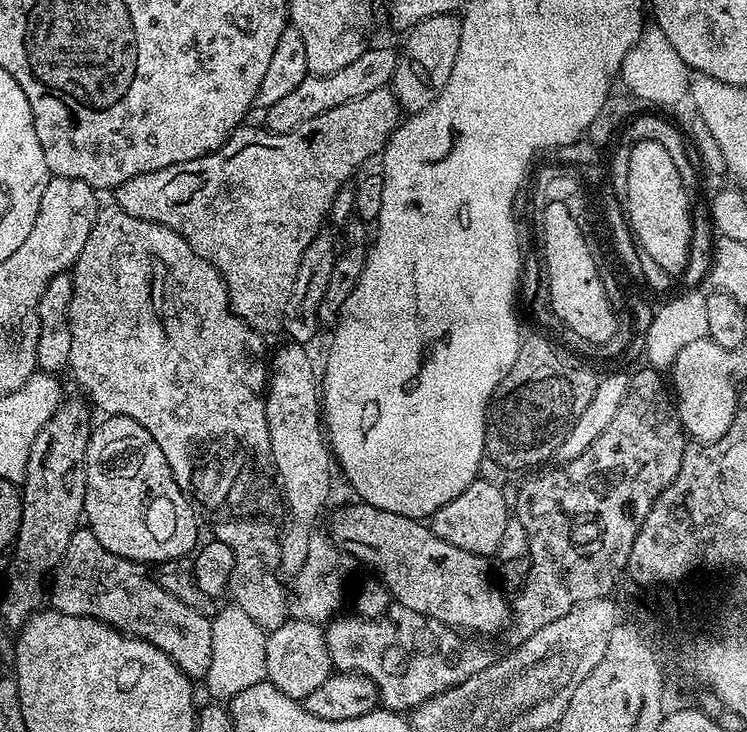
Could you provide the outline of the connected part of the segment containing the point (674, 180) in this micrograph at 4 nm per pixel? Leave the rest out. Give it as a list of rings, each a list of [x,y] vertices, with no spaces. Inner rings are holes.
[[[638,142],[631,145],[630,171],[626,177],[626,220],[632,223],[632,232],[640,242],[639,251],[645,252],[662,270],[666,270],[674,278],[683,277],[686,270],[687,259],[690,255],[690,242],[692,234],[693,205],[688,205],[690,193],[682,186],[682,177],[674,167],[674,162],[659,142]]]

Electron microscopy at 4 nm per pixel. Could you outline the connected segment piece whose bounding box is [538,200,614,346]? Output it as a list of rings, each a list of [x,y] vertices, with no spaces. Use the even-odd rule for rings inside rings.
[[[548,201],[545,203],[540,217],[540,236],[544,239],[544,264],[548,267],[548,297],[546,303],[557,315],[561,325],[569,328],[588,346],[608,344],[612,335],[612,312],[608,312],[608,304],[604,304],[604,292],[600,292],[600,280],[596,280],[596,272],[592,272],[592,260],[588,257],[588,248],[584,248],[584,240],[580,240],[580,232],[576,232],[576,224],[572,224],[572,216],[560,204]]]

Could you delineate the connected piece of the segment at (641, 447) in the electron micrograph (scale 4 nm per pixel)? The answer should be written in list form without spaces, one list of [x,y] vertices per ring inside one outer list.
[[[644,366],[641,372],[635,373],[633,371],[630,376],[626,398],[622,398],[622,406],[618,406],[618,414],[614,414],[609,428],[587,448],[586,454],[578,454],[578,458],[555,466],[556,468],[550,469],[549,472],[537,471],[535,474],[532,474],[537,474],[537,476],[530,477],[517,490],[516,500],[514,496],[514,516],[515,519],[522,522],[522,526],[528,532],[527,557],[532,561],[532,568],[528,572],[527,582],[525,582],[523,588],[515,593],[516,600],[514,596],[510,604],[511,611],[514,613],[514,624],[516,620],[515,639],[517,641],[530,638],[530,634],[542,630],[542,626],[550,626],[550,622],[554,622],[557,618],[562,618],[562,614],[570,614],[570,610],[574,610],[580,604],[611,597],[613,595],[612,591],[616,588],[616,583],[620,580],[620,575],[625,575],[628,559],[630,558],[630,550],[634,546],[634,538],[638,538],[638,530],[642,526],[646,514],[650,514],[658,494],[662,494],[662,490],[666,490],[666,486],[670,486],[672,480],[678,474],[678,470],[682,466],[682,454],[686,447],[686,433],[683,426],[680,425],[680,416],[676,413],[676,405],[669,389],[666,387],[665,377],[663,380],[660,376],[663,375],[651,366]]]

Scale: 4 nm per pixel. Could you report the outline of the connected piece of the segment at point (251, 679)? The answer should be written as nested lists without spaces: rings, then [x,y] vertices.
[[[228,602],[221,607],[212,621],[212,653],[210,654],[210,670],[202,678],[208,683],[209,697],[220,702],[231,701],[242,690],[250,686],[265,683],[266,670],[266,642],[268,633],[252,621],[242,611],[242,606]]]

